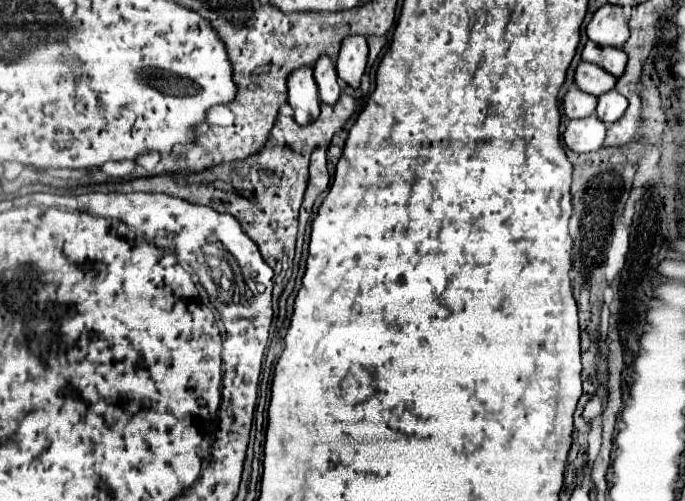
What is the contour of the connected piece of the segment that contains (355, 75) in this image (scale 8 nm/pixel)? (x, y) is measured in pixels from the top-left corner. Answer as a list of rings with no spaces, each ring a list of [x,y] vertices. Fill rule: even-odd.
[[[346,36],[342,42],[342,50],[336,60],[336,72],[338,76],[350,84],[352,88],[360,86],[360,78],[366,70],[366,58],[368,58],[368,42],[364,36]]]

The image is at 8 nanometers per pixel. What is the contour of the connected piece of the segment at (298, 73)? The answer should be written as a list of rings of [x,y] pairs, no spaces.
[[[300,66],[288,76],[288,102],[298,124],[304,126],[316,120],[316,114],[320,114],[320,100],[312,66]]]

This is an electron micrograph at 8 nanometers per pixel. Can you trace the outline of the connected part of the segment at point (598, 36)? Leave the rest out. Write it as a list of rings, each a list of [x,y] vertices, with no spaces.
[[[604,4],[588,22],[586,34],[600,46],[622,48],[624,42],[630,38],[630,28],[620,6]]]

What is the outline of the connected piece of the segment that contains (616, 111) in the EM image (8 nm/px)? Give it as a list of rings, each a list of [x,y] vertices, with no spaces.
[[[608,90],[608,94],[602,94],[598,98],[598,106],[596,106],[596,116],[606,122],[606,124],[612,124],[616,122],[624,110],[628,106],[628,100],[618,92],[618,90]]]

